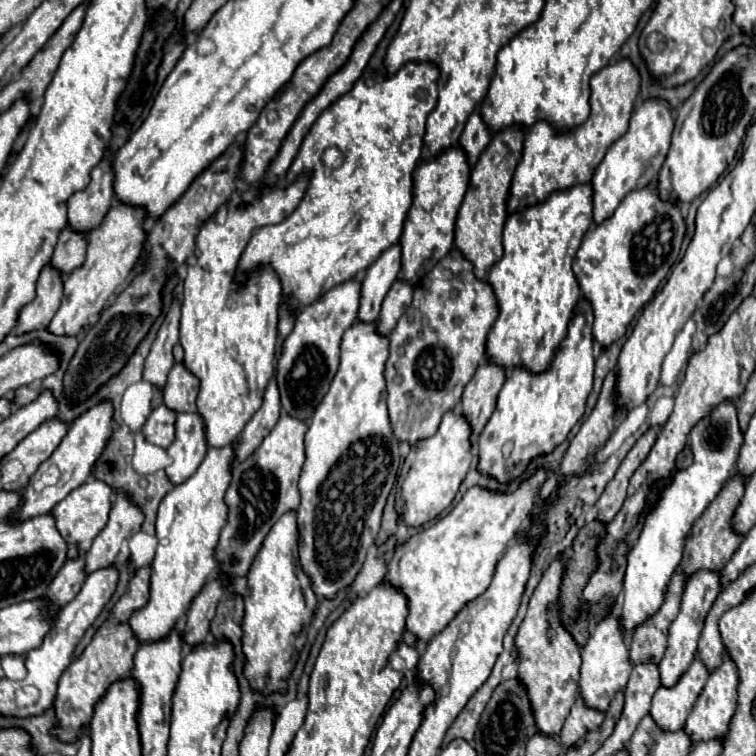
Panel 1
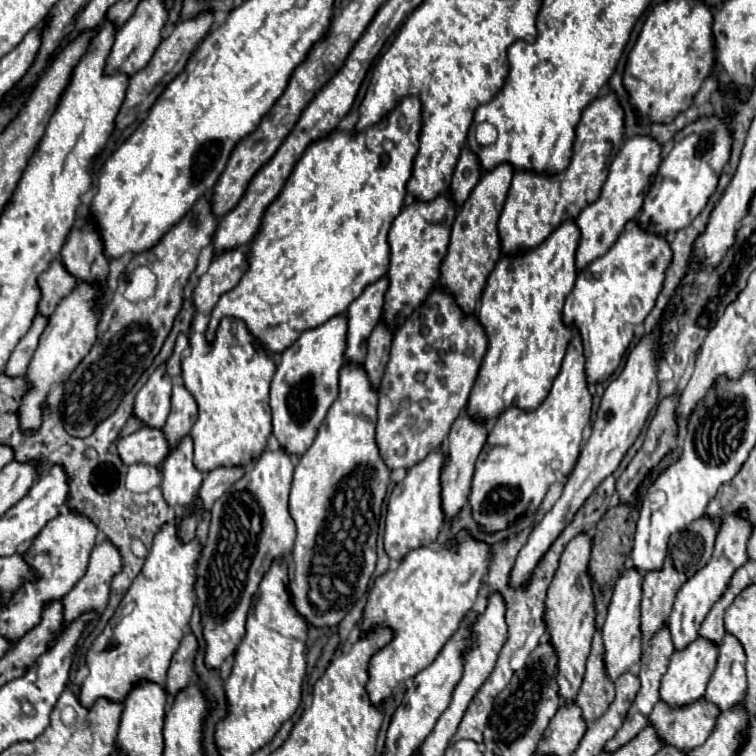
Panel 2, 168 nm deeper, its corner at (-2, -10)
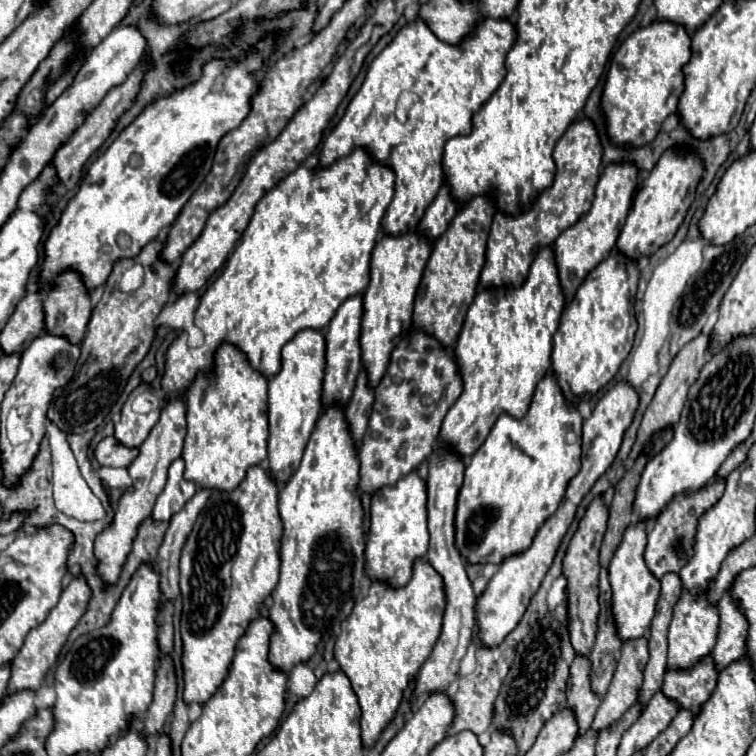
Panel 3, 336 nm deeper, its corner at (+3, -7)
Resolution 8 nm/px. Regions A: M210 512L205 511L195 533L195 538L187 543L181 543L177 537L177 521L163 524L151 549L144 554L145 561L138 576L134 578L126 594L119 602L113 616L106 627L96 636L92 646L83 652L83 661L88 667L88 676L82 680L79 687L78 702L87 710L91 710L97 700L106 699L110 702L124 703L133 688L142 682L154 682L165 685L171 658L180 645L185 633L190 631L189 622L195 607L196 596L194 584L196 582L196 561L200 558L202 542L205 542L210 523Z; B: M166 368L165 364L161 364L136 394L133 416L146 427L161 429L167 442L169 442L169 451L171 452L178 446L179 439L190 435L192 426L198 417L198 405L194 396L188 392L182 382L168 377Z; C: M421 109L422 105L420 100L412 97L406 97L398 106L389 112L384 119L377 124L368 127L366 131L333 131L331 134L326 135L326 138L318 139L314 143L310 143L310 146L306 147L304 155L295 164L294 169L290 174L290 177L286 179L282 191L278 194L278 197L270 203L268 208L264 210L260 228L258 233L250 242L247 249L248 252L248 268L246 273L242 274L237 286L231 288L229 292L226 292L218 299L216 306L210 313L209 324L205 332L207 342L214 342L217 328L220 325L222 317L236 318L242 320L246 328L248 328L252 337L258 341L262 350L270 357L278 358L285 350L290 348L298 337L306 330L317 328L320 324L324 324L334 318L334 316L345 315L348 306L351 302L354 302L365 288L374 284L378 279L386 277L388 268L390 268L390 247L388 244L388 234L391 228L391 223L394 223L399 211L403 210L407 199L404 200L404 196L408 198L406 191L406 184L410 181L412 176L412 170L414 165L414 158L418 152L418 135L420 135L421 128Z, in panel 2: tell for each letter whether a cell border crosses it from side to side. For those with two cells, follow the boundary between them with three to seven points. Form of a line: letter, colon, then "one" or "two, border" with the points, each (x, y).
A: one
B: two, border (174, 380), (170, 392), (170, 411), (162, 428)
C: one

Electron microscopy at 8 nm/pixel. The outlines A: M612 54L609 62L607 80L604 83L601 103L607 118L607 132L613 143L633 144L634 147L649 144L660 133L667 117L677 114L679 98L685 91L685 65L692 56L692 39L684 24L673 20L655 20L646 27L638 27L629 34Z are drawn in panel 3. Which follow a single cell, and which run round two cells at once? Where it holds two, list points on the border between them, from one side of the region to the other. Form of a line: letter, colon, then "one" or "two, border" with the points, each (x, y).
A: one

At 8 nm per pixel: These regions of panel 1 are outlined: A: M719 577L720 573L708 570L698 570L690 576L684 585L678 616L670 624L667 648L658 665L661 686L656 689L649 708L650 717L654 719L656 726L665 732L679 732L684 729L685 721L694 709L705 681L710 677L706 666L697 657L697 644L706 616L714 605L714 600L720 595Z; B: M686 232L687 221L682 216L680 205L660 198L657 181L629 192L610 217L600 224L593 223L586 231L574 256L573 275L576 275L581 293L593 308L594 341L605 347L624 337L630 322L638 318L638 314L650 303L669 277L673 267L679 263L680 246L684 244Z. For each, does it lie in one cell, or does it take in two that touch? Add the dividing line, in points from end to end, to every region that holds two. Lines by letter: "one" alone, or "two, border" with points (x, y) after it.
A: two, border (696, 657), (674, 684), (670, 687), (661, 685)
B: one

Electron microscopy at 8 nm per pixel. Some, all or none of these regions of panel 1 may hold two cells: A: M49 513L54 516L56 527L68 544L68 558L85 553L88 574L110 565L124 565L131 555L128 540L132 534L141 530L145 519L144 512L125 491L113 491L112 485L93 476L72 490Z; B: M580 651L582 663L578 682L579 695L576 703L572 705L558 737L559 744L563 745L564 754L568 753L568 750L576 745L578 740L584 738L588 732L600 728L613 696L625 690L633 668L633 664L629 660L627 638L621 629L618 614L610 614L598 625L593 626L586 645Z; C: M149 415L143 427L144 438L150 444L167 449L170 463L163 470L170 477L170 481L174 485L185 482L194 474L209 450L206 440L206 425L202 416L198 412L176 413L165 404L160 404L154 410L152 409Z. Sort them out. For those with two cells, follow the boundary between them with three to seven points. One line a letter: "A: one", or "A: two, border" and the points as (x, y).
A: two, border (115, 491), (107, 521), (93, 538), (85, 553)
B: two, border (578, 695), (588, 707), (604, 713)
C: two, border (177, 413), (175, 415), (172, 441), (168, 448)

